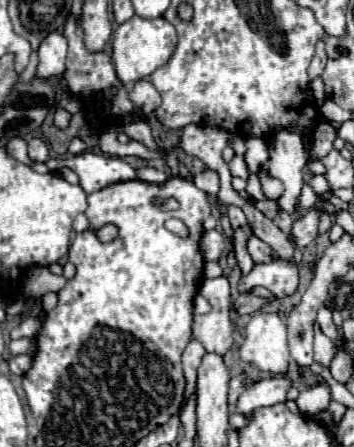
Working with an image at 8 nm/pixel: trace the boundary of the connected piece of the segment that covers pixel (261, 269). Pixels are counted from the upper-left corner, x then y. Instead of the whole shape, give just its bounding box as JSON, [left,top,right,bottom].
[238,260,298,298]

